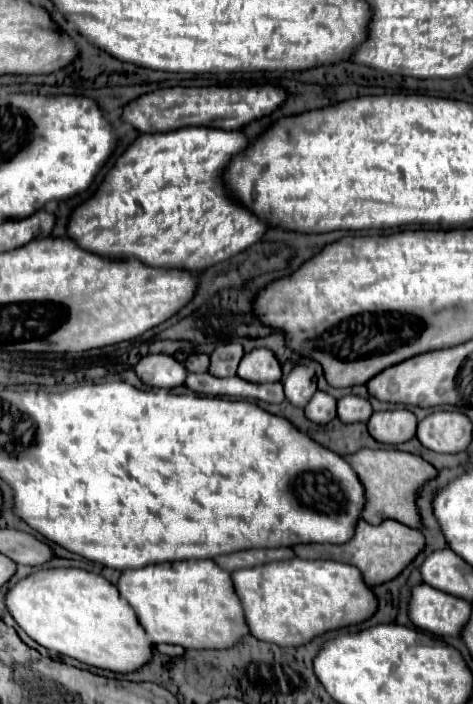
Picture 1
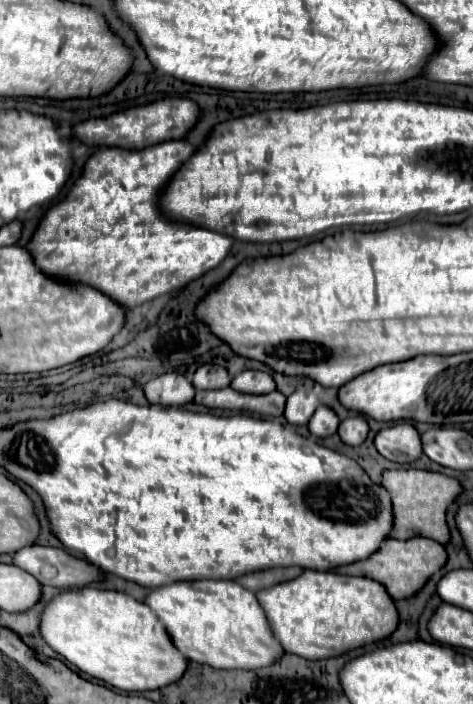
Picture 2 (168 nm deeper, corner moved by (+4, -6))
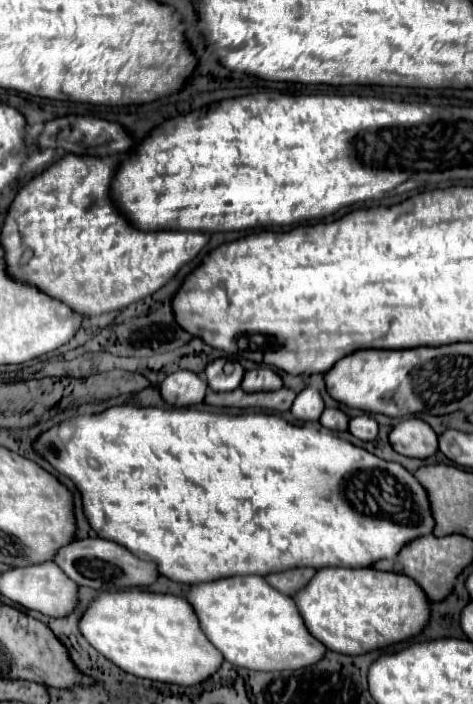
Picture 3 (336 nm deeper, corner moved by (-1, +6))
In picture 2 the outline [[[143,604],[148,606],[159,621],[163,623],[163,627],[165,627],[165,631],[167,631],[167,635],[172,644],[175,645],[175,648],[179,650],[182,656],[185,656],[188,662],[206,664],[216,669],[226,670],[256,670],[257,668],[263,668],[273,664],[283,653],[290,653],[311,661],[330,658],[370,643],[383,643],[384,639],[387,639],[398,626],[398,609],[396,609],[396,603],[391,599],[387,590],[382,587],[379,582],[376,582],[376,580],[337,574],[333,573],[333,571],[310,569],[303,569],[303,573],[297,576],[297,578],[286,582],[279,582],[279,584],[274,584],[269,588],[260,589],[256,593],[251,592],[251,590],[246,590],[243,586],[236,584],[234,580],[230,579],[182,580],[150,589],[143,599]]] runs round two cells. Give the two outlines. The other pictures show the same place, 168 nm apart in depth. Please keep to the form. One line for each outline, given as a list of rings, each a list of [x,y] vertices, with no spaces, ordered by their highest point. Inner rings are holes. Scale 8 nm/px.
[[[303,569],[303,573],[297,578],[260,589],[255,593],[255,597],[265,611],[273,637],[282,646],[284,653],[311,661],[347,653],[370,643],[383,643],[398,626],[396,603],[387,590],[371,578]]]
[[[230,579],[182,580],[169,585],[157,586],[146,594],[143,604],[163,623],[175,648],[188,662],[206,664],[216,669],[256,670],[269,666],[283,655],[282,646],[273,637],[255,593],[246,590]]]

